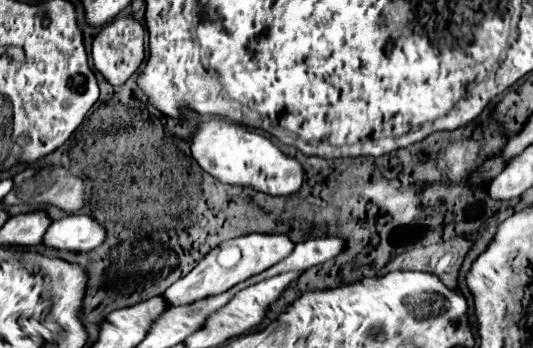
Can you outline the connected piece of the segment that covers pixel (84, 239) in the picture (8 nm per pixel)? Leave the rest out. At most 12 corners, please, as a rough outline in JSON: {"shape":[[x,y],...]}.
{"shape":[[66,215],[50,225],[44,243],[74,253],[104,243],[90,215]]}

